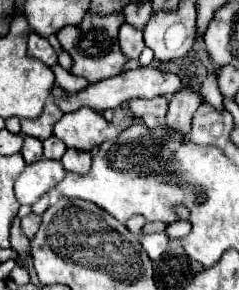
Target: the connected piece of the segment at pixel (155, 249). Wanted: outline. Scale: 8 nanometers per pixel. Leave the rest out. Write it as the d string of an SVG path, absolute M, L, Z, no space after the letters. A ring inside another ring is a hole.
M164 231L162 233L152 233L152 235L138 237L138 241L142 243L142 247L146 249L146 253L150 255L152 261L160 259L166 253L168 245L170 245L170 239L168 239L168 235Z

